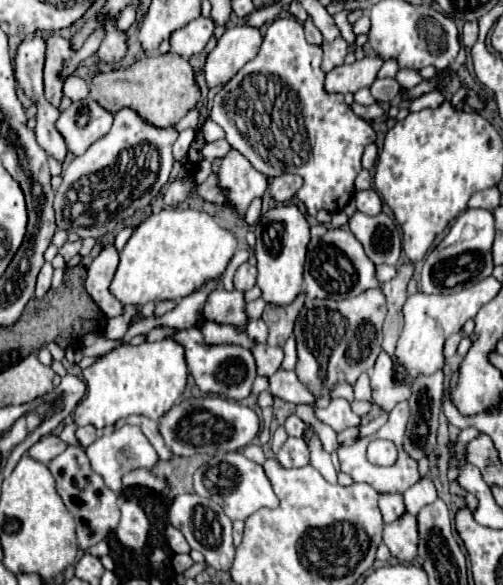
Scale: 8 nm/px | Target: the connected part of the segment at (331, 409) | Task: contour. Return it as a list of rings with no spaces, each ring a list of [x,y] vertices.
[[[343,398],[331,400],[327,408],[315,408],[315,416],[329,424],[335,432],[343,432],[349,426],[361,426],[361,418],[349,408],[349,402]]]

